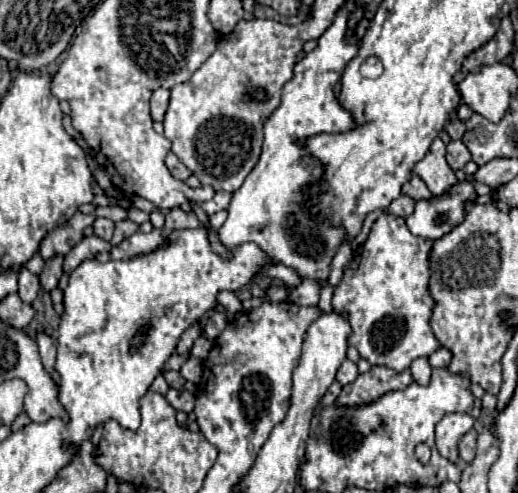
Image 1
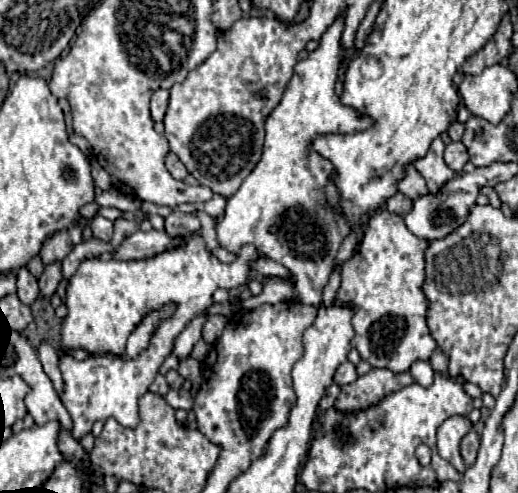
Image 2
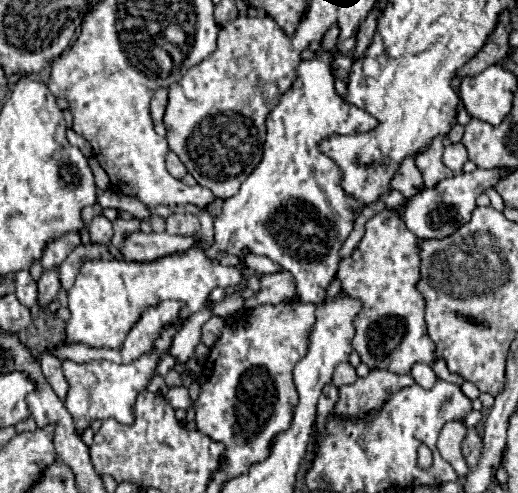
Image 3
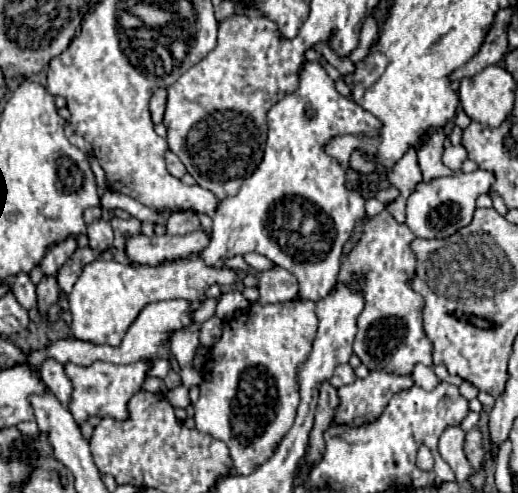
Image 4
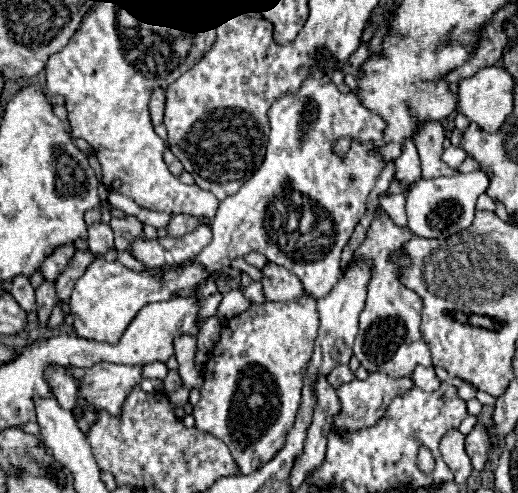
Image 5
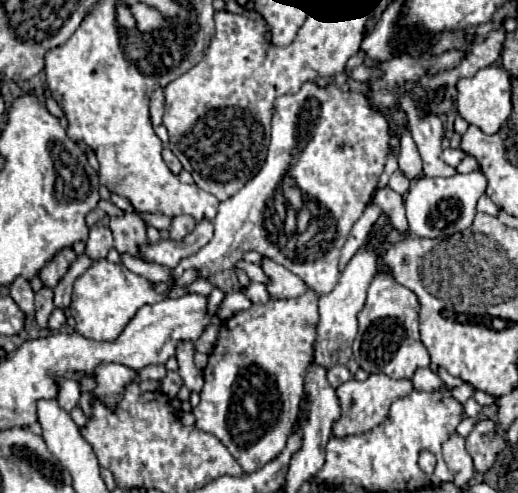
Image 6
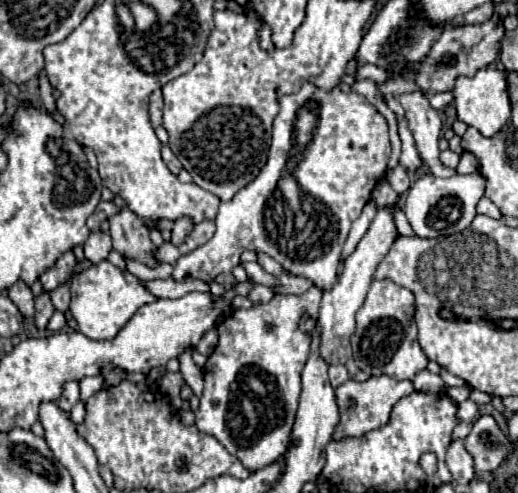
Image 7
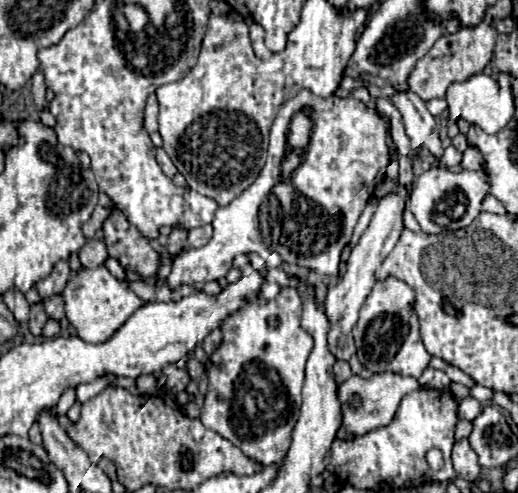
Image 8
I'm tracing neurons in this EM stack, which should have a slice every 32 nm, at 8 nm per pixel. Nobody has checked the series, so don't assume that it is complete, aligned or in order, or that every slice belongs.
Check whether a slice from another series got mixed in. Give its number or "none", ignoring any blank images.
none

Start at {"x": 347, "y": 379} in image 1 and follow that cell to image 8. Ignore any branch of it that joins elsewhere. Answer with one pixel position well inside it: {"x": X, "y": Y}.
{"x": 342, "y": 372}

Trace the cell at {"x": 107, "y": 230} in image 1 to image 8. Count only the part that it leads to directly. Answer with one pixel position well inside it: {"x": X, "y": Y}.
{"x": 94, "y": 254}

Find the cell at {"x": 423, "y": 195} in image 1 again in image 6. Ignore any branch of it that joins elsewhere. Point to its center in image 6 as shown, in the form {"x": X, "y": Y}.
{"x": 410, "y": 163}

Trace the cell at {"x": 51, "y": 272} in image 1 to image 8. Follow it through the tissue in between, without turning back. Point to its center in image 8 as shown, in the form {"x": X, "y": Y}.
{"x": 38, "y": 318}

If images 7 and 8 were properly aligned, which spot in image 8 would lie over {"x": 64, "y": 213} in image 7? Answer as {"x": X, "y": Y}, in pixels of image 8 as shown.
{"x": 59, "y": 217}

